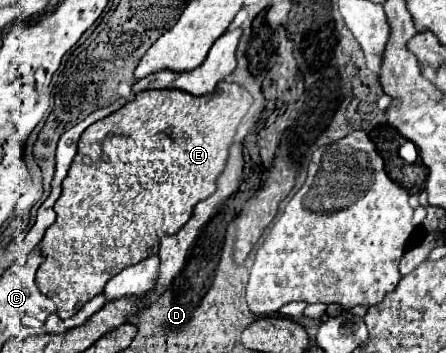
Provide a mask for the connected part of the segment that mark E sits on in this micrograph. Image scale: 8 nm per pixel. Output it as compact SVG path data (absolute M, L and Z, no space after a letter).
M219 82L217 88L211 92L211 94L205 94L205 96L191 96L191 94L185 94L185 92L179 92L179 90L143 90L135 96L133 102L125 104L121 110L109 114L107 118L91 124L85 134L81 136L81 142L79 142L79 150L77 150L77 156L73 158L73 164L71 164L71 170L67 174L67 178L63 180L63 192L61 192L61 198L55 202L55 212L57 212L57 220L55 224L45 232L39 248L41 248L41 254L45 256L43 264L39 266L37 270L37 286L39 290L51 298L57 306L55 314L59 318L71 318L77 310L83 308L85 302L89 302L91 298L95 298L97 294L101 294L103 286L115 276L119 274L123 268L127 266L133 266L153 254L157 254L157 248L159 248L159 240L161 236L171 236L175 232L181 230L181 226L191 218L191 212L195 208L197 202L209 198L213 192L215 192L215 182L219 178L219 174L223 172L225 164L227 164L227 152L229 152L229 146L233 142L233 136L235 136L235 130L241 122L241 118L245 116L245 112L249 110L253 98L251 94L237 86L237 84L229 84L229 82Z

